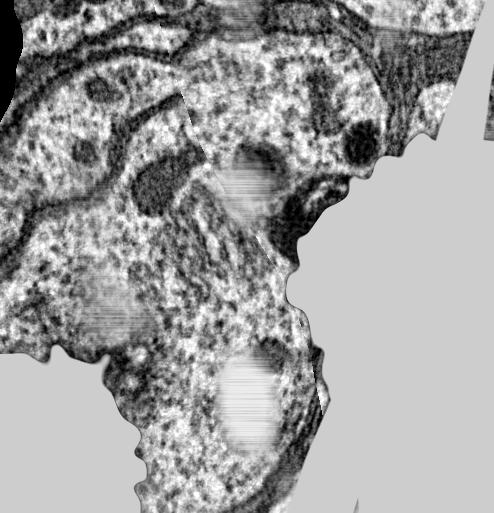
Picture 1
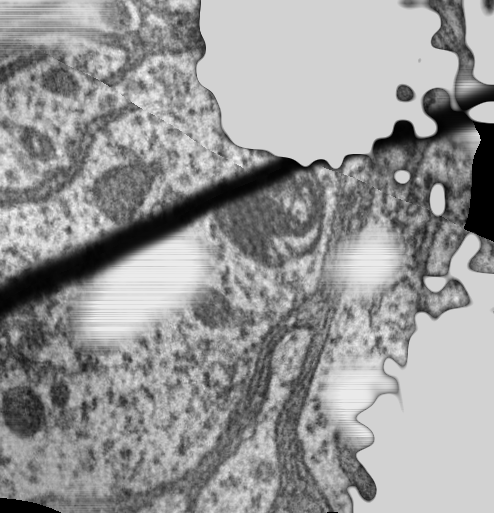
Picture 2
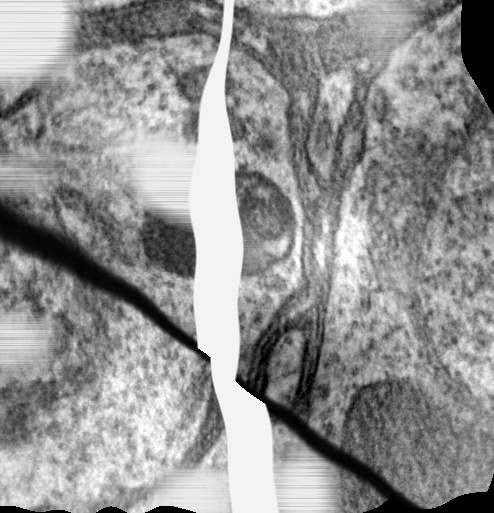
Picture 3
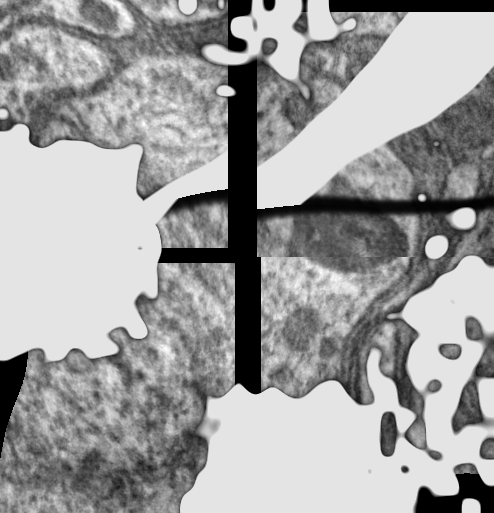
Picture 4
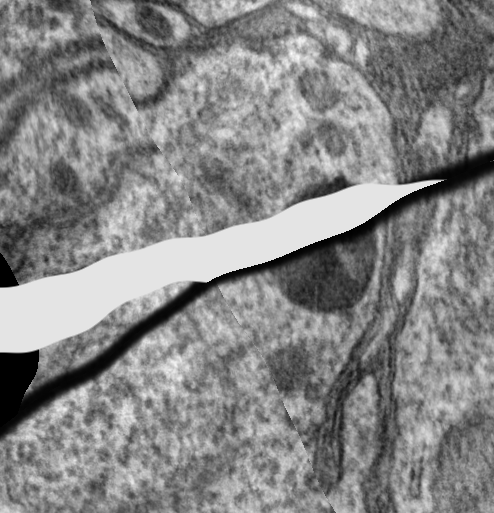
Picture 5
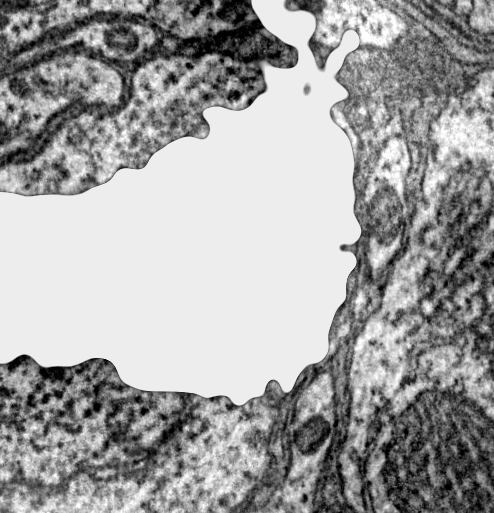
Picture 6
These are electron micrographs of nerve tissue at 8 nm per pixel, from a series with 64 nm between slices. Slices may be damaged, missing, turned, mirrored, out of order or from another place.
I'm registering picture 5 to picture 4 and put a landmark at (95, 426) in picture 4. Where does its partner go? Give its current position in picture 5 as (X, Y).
(105, 453)

